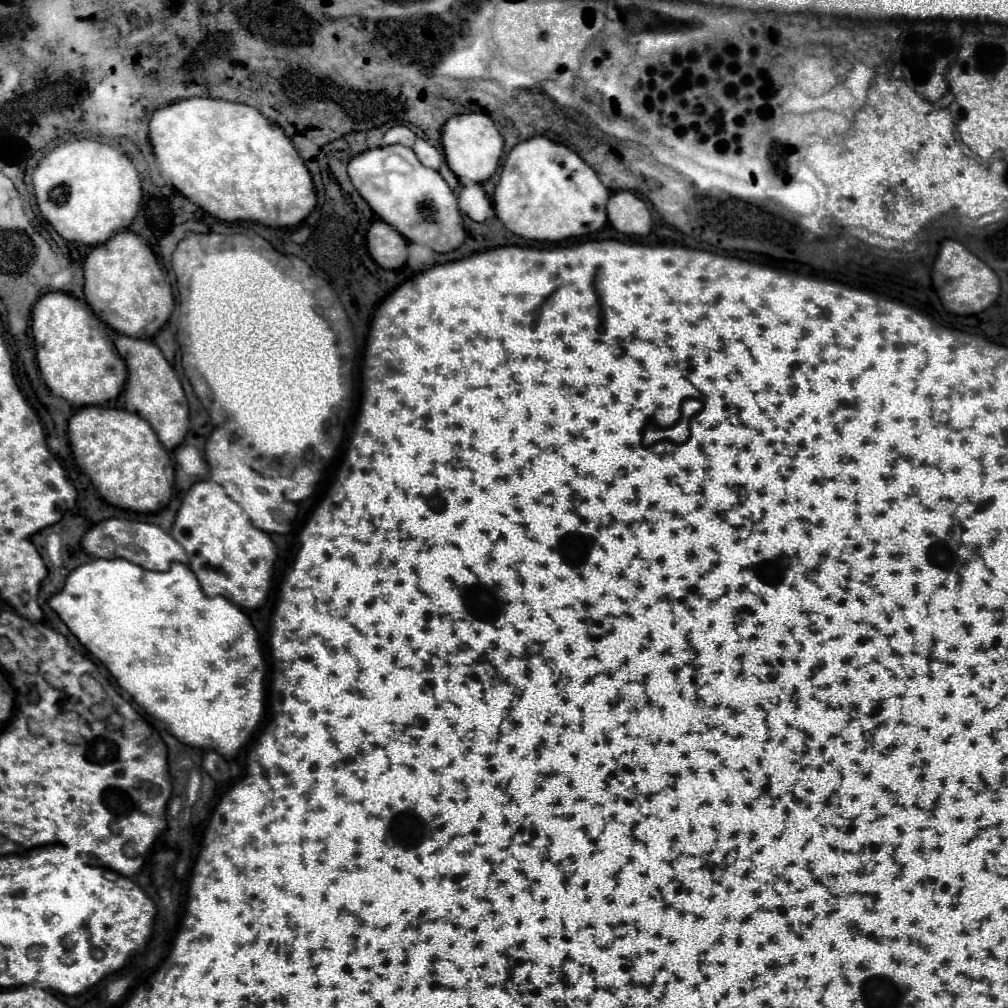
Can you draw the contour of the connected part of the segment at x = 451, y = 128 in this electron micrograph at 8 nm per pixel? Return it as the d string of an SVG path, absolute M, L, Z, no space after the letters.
M466 113L454 115L446 121L442 145L446 153L446 163L456 177L464 177L474 183L484 183L486 179L492 177L500 163L504 139L498 133L494 121L486 113Z

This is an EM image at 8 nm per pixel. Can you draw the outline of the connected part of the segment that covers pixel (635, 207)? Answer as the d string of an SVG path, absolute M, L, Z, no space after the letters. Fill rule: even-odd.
M616 191L608 201L608 221L610 225L624 235L648 235L652 229L652 215L646 203L630 193Z

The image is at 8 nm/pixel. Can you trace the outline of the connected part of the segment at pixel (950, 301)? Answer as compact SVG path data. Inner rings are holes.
M944 241L938 253L938 259L934 263L934 287L936 293L944 305L946 311L954 315L976 315L988 309L1000 295L1000 281L996 273L980 261L976 255L972 255L962 243L958 241Z

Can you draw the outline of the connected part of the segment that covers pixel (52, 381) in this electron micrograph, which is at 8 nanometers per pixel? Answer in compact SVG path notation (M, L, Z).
M46 293L32 309L36 361L48 389L76 407L102 405L116 399L126 381L126 365L118 357L104 323L92 309L68 293Z

